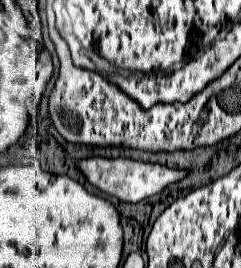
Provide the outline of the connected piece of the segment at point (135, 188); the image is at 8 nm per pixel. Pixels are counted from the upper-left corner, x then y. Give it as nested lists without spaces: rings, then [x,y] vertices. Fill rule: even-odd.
[[[91,157],[91,159],[83,159],[79,161],[81,171],[85,173],[85,177],[89,179],[91,185],[95,185],[97,189],[101,189],[103,193],[117,197],[121,201],[127,203],[137,203],[141,199],[147,199],[159,191],[163,191],[167,185],[183,179],[187,173],[181,169],[169,169],[165,165],[157,165],[157,163],[141,163],[141,161],[131,161],[131,159],[103,159],[103,157]]]

